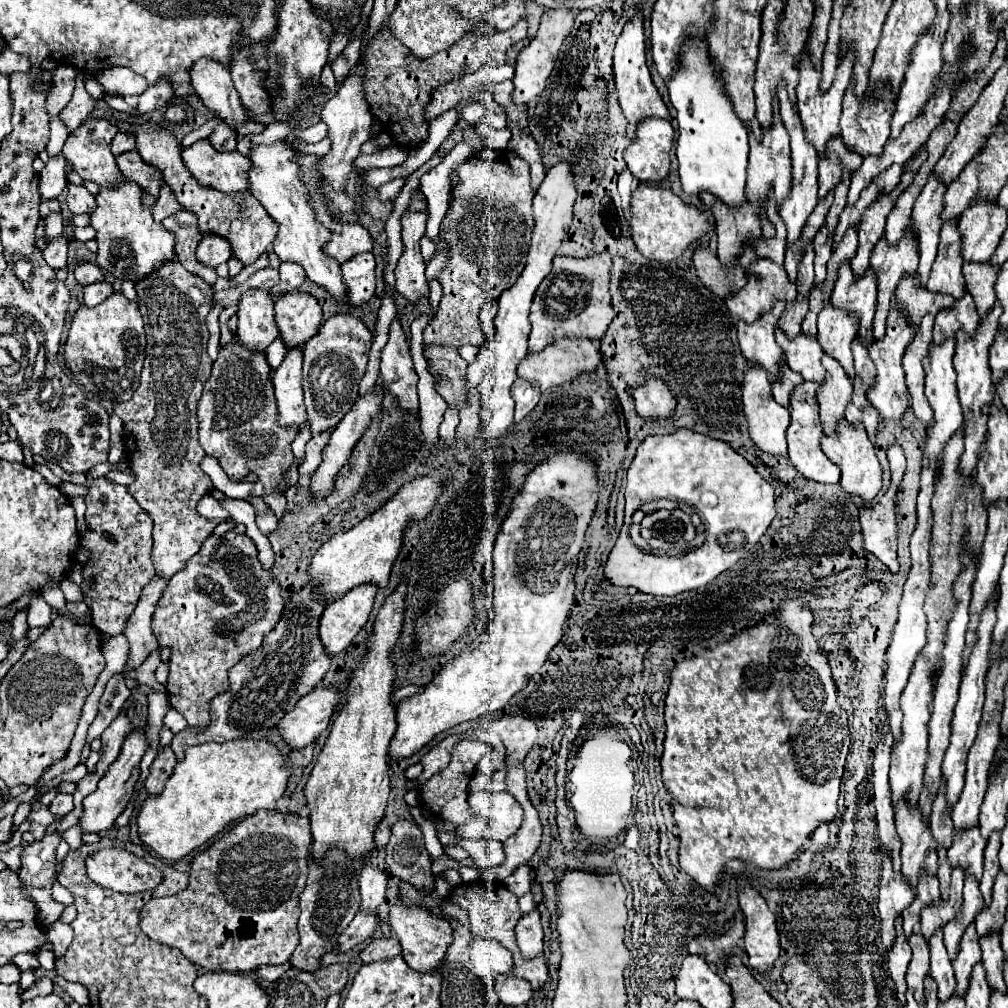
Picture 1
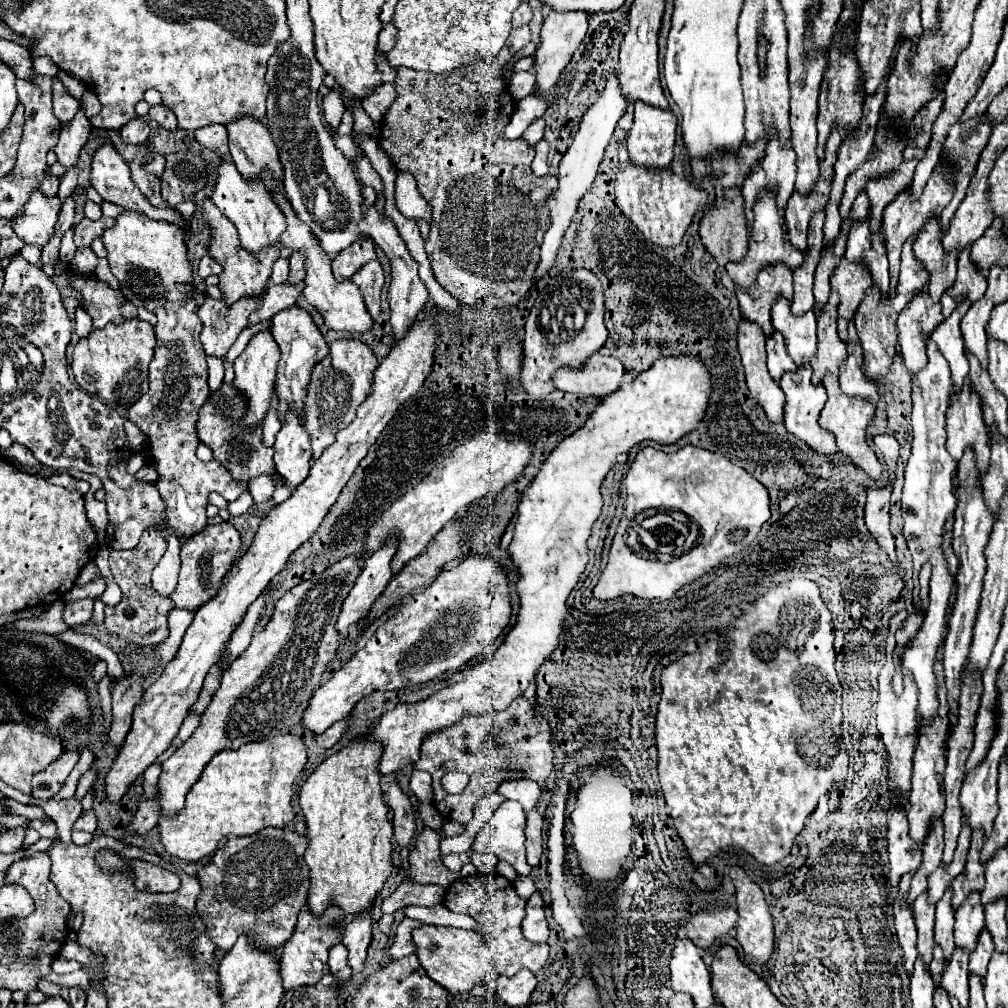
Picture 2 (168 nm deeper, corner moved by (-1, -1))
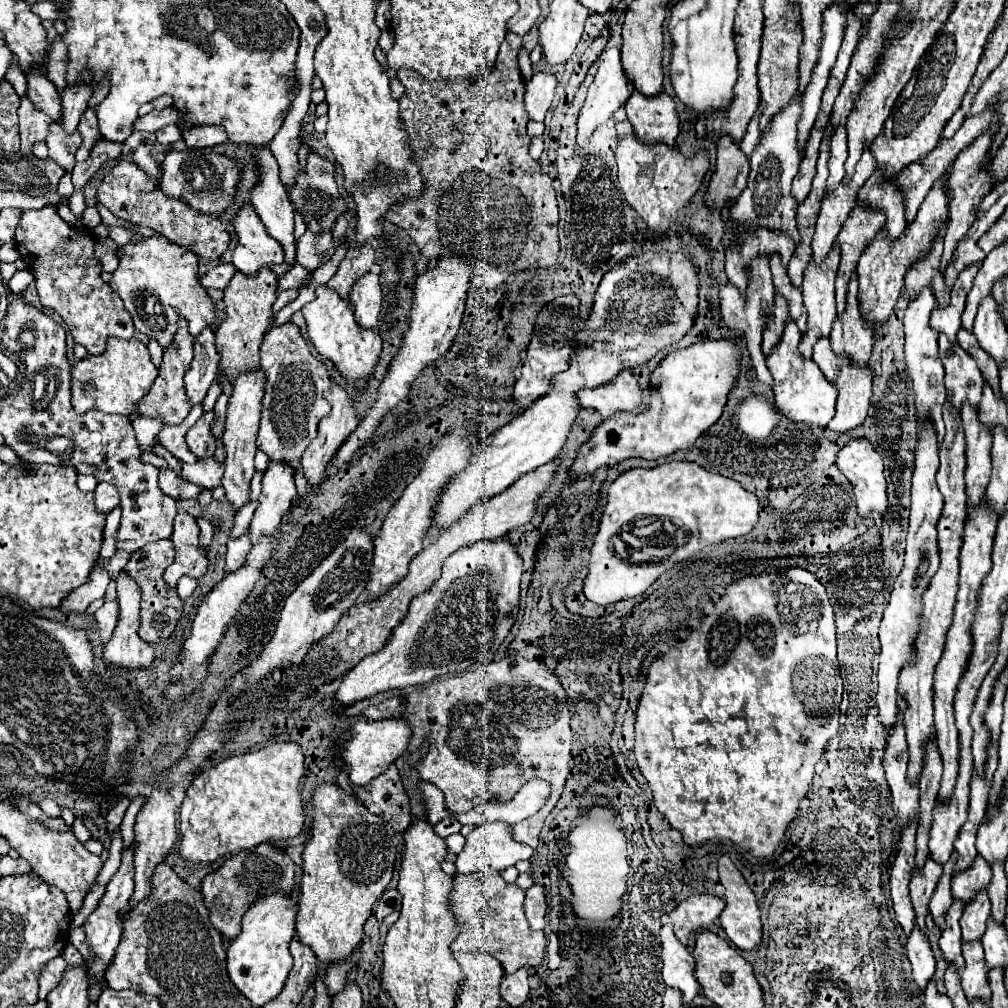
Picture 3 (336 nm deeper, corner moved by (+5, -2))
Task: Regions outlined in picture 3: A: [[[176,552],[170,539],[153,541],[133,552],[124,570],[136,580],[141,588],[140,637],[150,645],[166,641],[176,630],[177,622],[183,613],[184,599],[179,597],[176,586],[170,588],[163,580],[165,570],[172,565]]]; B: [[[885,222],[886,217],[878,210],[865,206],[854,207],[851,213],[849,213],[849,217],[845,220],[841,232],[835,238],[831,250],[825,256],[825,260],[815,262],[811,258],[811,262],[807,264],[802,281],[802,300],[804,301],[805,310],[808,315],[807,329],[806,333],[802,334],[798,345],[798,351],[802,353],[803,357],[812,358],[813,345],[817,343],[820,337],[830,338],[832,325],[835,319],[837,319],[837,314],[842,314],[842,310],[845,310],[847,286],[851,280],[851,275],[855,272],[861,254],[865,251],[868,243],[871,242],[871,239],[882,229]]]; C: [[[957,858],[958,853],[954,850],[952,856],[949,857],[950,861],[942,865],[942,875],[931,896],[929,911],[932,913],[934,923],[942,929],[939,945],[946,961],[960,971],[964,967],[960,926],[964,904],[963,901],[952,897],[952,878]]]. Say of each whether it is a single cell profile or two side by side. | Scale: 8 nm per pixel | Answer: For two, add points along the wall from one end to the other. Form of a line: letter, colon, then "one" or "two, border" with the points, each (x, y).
A: one
B: two, border (836, 241), (837, 247), (840, 250), (839, 264), (834, 281), (835, 309), (837, 313)
C: two, border (954, 898), (944, 917), (945, 924), (942, 930)

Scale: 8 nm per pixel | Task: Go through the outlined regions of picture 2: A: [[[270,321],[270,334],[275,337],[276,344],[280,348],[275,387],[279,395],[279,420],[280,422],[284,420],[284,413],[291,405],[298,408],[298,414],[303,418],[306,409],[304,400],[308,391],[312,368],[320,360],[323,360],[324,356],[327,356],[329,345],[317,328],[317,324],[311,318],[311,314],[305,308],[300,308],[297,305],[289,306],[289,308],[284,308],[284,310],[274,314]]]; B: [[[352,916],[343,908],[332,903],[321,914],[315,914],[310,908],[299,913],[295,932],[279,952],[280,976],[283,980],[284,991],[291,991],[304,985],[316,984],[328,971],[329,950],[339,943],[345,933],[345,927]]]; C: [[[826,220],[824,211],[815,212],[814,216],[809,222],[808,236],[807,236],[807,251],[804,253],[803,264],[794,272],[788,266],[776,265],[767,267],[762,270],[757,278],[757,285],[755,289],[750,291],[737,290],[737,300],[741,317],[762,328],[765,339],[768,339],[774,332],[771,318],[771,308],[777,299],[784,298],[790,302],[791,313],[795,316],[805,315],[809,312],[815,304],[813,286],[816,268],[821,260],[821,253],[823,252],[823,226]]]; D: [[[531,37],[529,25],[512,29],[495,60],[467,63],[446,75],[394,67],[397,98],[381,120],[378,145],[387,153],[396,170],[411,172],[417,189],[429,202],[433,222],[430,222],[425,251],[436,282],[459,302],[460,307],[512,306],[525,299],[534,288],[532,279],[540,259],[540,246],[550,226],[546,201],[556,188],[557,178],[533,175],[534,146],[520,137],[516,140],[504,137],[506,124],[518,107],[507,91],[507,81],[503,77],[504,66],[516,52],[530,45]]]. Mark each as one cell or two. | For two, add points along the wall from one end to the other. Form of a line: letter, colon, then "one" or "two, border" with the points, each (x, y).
A: one
B: one
C: two, border (793, 272), (791, 274), (793, 295), (790, 303)
D: one

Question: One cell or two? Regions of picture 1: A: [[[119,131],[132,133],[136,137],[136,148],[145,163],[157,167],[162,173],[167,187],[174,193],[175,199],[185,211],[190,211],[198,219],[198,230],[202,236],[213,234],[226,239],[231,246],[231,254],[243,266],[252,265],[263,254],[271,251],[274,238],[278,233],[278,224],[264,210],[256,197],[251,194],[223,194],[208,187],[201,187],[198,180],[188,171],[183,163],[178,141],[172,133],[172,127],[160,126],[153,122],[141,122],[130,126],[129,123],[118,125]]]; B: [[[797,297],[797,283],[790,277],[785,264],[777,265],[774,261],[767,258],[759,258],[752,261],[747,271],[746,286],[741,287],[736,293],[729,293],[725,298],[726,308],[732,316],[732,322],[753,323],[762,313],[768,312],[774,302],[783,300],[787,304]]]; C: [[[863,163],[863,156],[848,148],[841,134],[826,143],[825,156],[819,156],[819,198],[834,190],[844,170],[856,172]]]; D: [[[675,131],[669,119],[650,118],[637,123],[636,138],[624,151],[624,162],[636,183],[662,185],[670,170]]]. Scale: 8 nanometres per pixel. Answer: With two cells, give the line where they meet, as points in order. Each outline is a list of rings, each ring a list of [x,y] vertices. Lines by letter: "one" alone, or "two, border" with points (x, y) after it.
A: one
B: one
C: one
D: one

